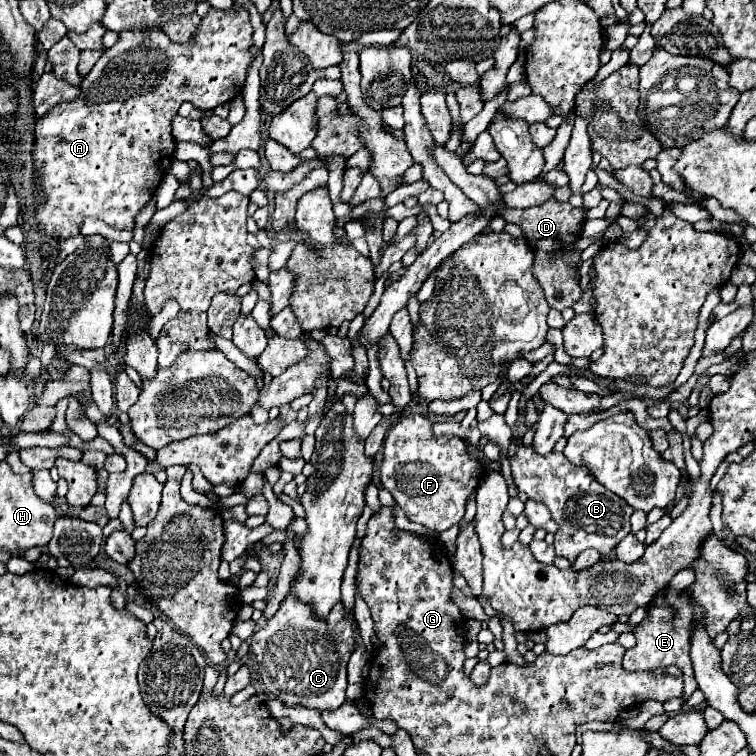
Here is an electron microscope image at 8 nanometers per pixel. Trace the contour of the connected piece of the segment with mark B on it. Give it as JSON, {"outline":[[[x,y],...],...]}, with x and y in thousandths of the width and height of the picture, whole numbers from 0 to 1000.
{"outline":[[[689,589],[684,602],[676,607],[676,623],[689,652],[726,671],[729,684],[739,692],[739,702],[734,705],[734,731],[753,739],[755,745],[769,729],[779,724],[803,737],[816,724],[816,718],[835,705],[832,684],[837,673],[829,668],[829,663],[813,657],[813,652],[806,647],[798,647],[798,642],[782,631],[776,618],[755,615],[745,599],[729,597],[724,602],[710,602],[705,589]]]}

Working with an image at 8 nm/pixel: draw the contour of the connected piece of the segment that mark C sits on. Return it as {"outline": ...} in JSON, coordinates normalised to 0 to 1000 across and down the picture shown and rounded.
{"outline":[[[382,782],[366,813],[332,843],[332,861],[351,911],[377,935],[401,933],[438,940],[459,927],[459,874],[470,861],[470,843],[470,816],[454,798],[438,806],[433,821],[417,821],[411,803],[385,790]]]}

